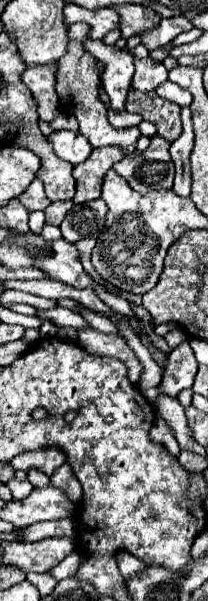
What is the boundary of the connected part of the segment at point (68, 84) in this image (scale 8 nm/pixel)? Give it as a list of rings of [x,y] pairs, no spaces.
[[[77,22],[69,26],[69,50],[67,54],[57,62],[59,66],[59,78],[57,78],[57,94],[61,98],[63,104],[67,104],[67,112],[77,118],[79,122],[79,132],[83,136],[89,138],[91,144],[115,144],[121,146],[125,152],[133,152],[135,150],[135,142],[141,136],[137,126],[133,128],[117,129],[113,128],[107,120],[107,104],[101,100],[101,76],[99,76],[99,68],[97,68],[97,60],[85,50],[85,40],[89,34],[91,26],[87,26],[85,22]]]

